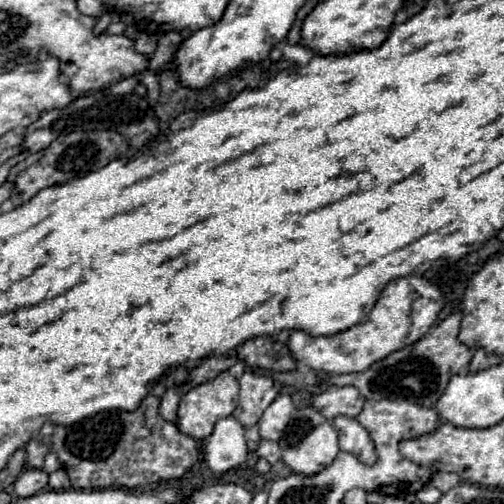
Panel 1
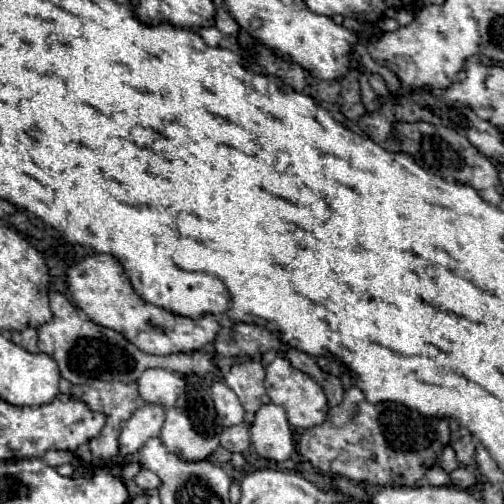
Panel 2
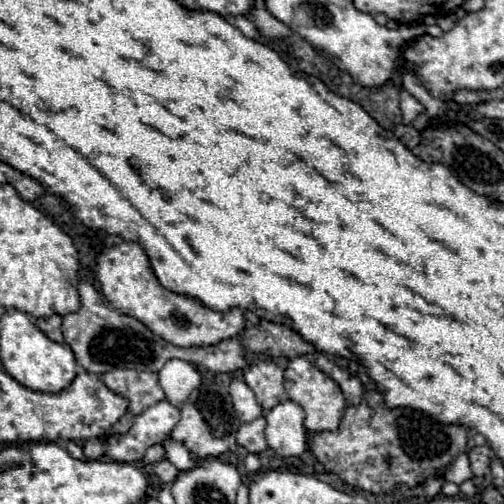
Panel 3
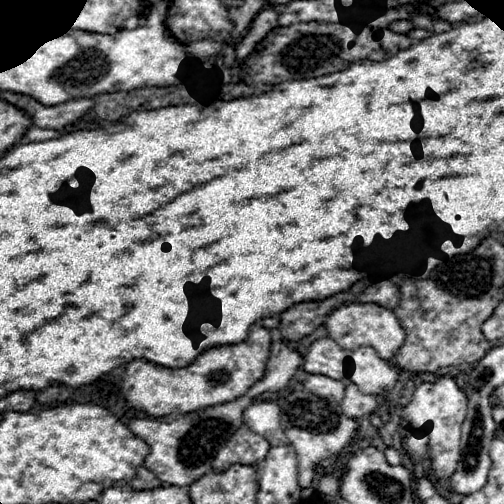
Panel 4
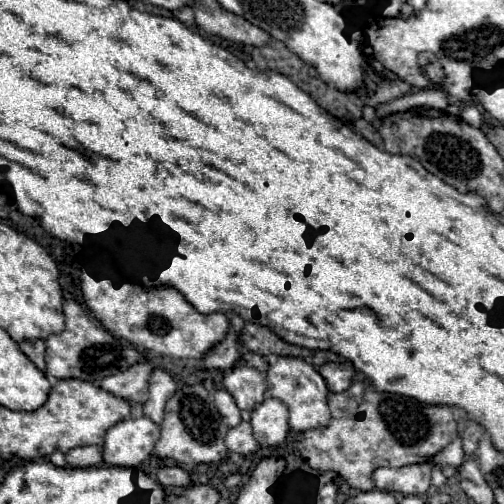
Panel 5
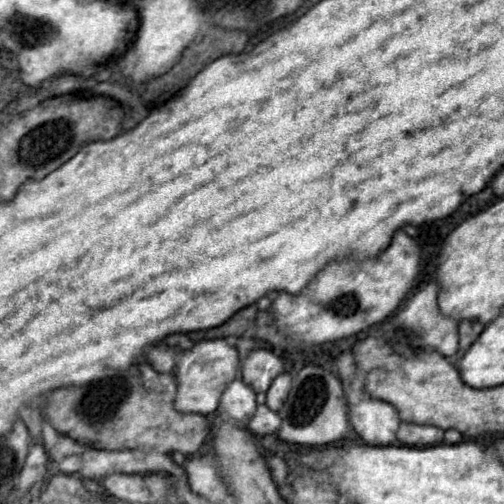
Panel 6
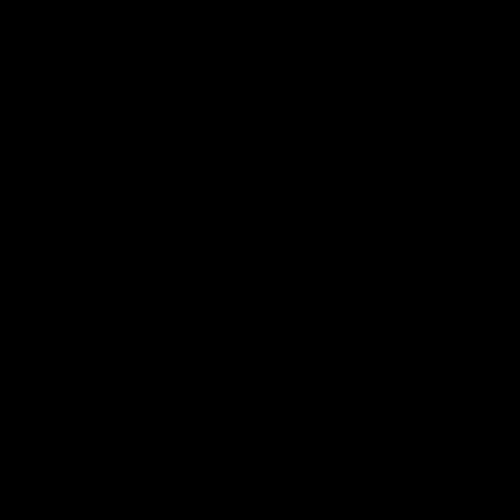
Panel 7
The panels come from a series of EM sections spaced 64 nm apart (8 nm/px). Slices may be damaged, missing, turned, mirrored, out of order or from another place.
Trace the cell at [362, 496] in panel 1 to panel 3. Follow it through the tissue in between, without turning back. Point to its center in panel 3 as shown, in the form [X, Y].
[166, 472]

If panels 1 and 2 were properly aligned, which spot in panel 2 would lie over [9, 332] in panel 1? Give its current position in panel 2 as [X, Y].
[496, 331]

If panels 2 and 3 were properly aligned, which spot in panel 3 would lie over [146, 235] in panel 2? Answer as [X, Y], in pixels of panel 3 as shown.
[174, 227]

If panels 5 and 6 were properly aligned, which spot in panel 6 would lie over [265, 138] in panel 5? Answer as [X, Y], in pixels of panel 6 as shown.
[236, 121]

